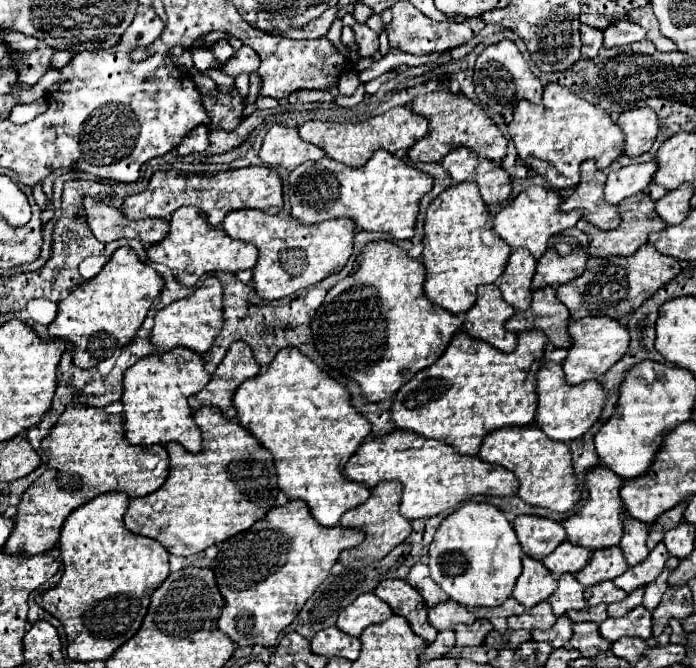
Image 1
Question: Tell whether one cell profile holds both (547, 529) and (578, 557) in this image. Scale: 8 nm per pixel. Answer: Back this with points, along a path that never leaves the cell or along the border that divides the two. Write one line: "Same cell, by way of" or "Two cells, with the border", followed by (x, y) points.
Two cells, with the border (542, 561), (551, 552), (553, 552), (553, 550), (555, 550), (557, 546), (560, 546), (563, 542), (566, 541)

